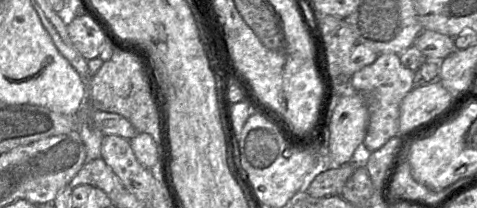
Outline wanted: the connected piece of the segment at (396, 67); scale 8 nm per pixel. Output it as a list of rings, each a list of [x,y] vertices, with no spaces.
[[[395,53],[379,54],[370,65],[354,73],[349,83],[361,94],[369,112],[369,124],[363,144],[373,152],[382,147],[399,132],[400,104],[404,97],[414,88],[414,71],[402,65],[399,55]]]

